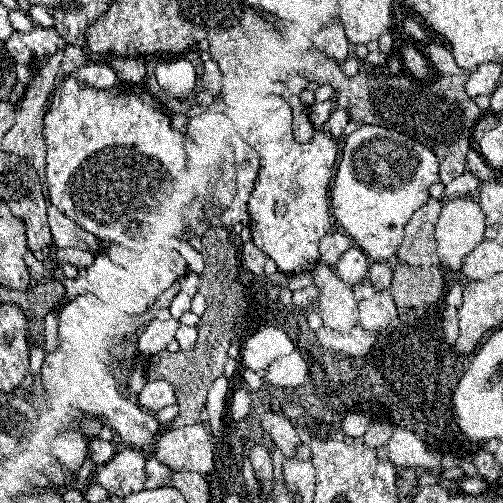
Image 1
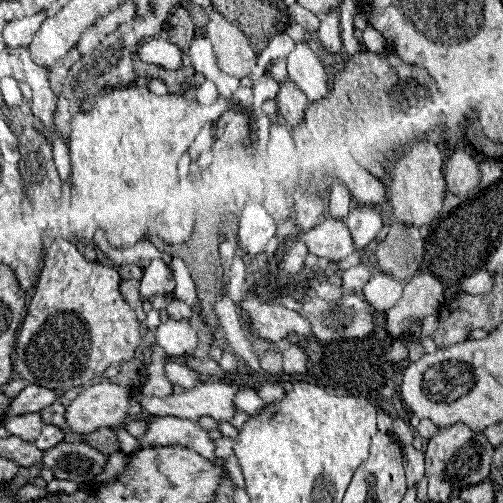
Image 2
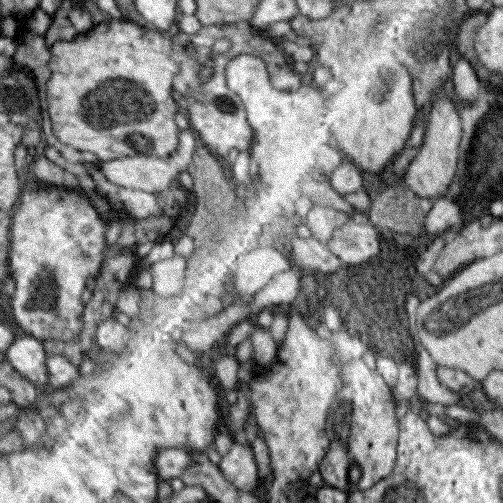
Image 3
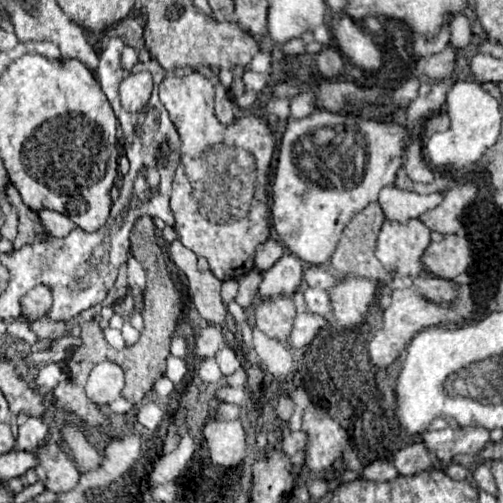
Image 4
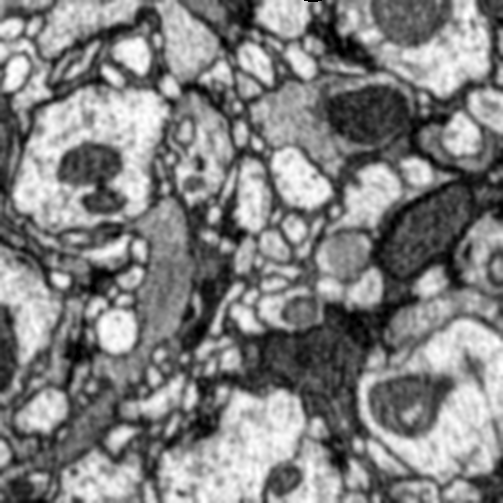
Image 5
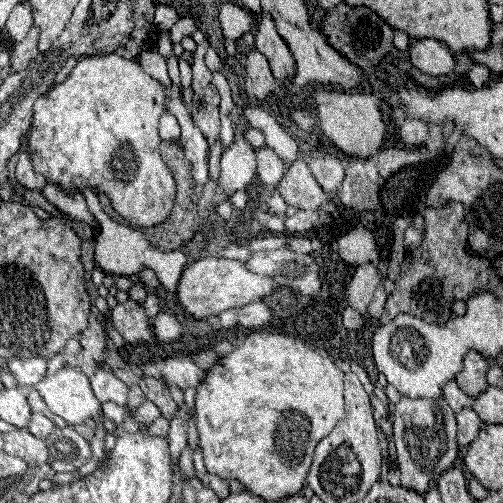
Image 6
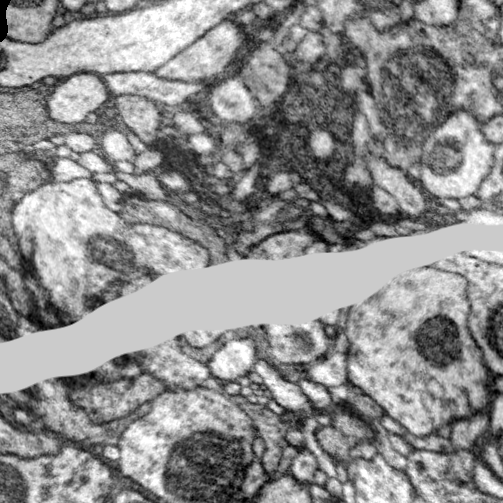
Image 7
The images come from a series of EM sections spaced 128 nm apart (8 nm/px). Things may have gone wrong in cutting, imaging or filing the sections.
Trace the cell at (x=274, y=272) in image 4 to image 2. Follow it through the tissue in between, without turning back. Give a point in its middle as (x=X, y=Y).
(x=365, y=223)

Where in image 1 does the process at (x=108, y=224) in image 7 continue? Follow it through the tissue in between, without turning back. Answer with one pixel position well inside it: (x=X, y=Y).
(x=115, y=164)

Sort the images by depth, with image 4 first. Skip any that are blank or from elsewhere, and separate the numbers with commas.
4, 1, 3, 5, 2, 6, 7

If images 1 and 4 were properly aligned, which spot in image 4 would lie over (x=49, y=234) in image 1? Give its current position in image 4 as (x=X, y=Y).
(x=5, y=210)

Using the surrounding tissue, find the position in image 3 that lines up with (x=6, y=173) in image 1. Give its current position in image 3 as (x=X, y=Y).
(x=3, y=95)

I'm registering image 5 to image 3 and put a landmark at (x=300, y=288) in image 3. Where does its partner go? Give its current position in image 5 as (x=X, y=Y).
(x=244, y=366)

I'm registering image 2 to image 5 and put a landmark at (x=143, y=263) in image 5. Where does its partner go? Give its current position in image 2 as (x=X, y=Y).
(x=185, y=272)

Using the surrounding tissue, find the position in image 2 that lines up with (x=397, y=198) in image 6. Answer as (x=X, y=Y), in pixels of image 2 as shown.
(x=432, y=251)

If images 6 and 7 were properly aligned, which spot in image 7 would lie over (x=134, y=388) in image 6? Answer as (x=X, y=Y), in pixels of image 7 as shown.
(x=323, y=428)

